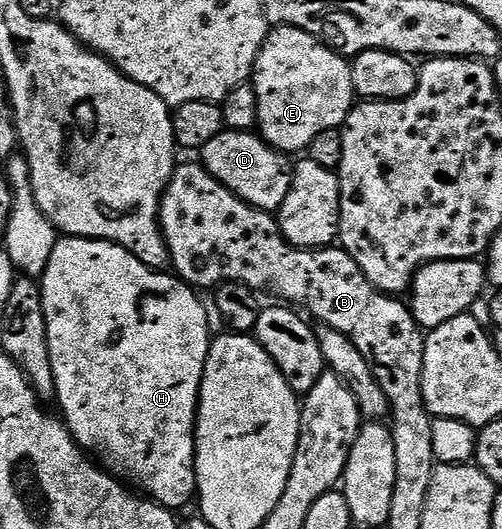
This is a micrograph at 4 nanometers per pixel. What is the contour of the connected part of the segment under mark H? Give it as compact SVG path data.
M71 236L61 237L57 241L50 255L48 267L42 275L40 295L46 316L50 368L54 368L56 402L58 407L60 406L59 413L62 415L64 425L72 434L72 439L109 474L131 484L137 491L147 495L151 501L167 506L173 512L180 512L191 498L193 501L197 497L196 407L200 401L200 381L204 375L204 365L210 345L206 309L203 308L201 295L187 282L181 282L171 273L151 270L146 264L142 264L142 260L134 257L127 246L117 246L114 242L105 242L98 238Z

